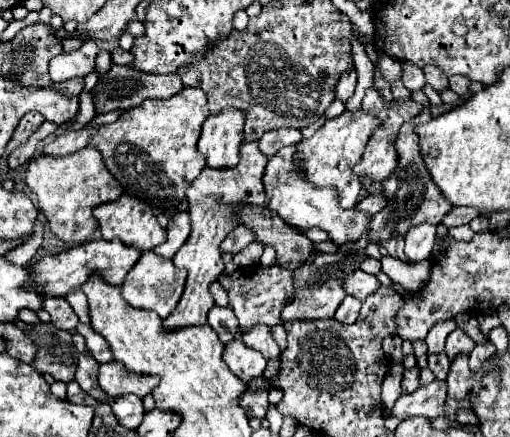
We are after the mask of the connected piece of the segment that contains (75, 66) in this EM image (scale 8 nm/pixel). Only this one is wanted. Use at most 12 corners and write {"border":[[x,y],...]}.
{"border":[[97,43],[53,57],[51,79],[59,83],[93,73]]}

